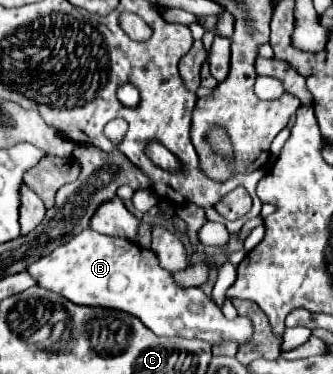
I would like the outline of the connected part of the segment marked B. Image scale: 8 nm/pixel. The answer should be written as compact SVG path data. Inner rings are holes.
M91 228L83 230L81 234L73 236L69 242L57 246L51 254L39 258L29 266L29 274L39 282L39 286L53 290L55 294L81 304L81 306L101 306L101 308L113 308L127 312L135 318L139 318L151 332L157 336L181 336L181 338L197 338L205 340L211 346L221 344L223 340L235 340L237 346L245 344L253 336L253 322L247 316L237 316L233 320L227 320L217 306L217 302L207 296L201 288L181 288L175 286L173 274L161 268L159 258L153 250L141 248L133 244L131 240L103 236Z

